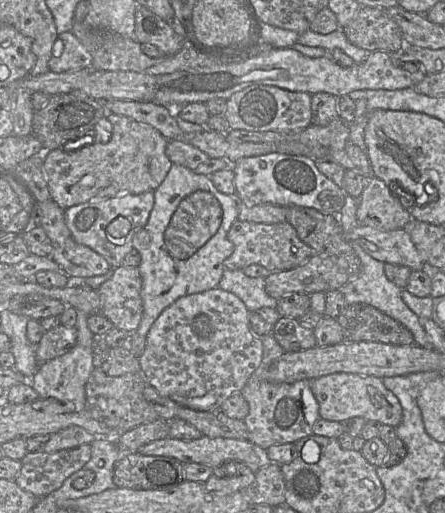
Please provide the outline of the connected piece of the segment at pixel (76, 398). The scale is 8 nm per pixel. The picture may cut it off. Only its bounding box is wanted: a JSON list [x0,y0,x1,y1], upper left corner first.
[30,311,96,410]

